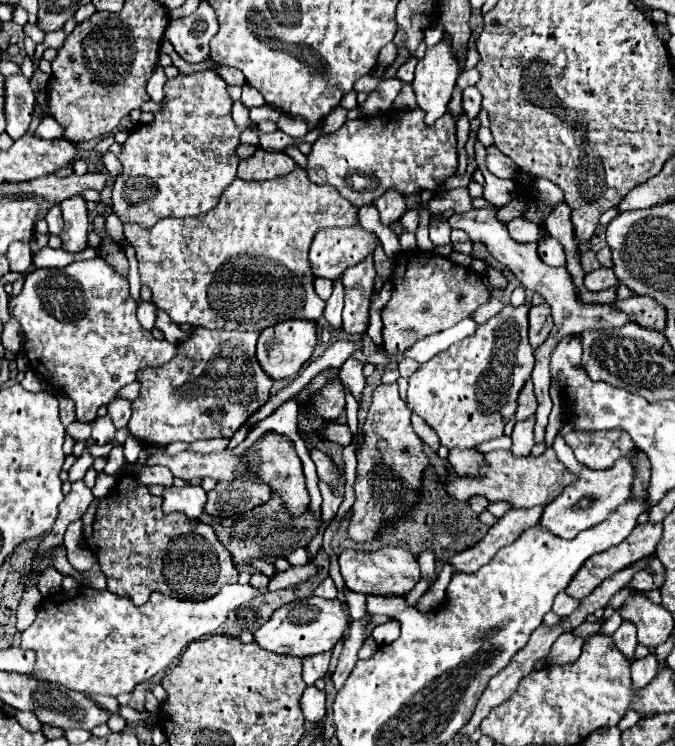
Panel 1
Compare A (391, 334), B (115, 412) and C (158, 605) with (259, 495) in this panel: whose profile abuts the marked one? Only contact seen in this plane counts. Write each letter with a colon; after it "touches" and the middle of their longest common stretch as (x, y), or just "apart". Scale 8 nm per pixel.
A: apart
B: apart
C: apart

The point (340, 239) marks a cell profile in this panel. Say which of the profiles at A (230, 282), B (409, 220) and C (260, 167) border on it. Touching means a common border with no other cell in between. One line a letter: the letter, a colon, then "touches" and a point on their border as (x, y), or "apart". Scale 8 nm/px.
A: touches (312, 240)
B: apart
C: apart

